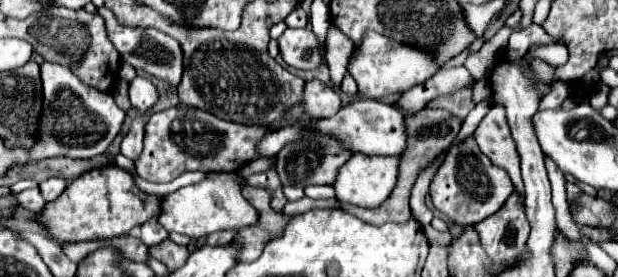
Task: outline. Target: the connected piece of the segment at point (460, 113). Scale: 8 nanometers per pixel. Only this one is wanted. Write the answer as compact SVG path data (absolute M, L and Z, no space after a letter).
M464 88L464 90L458 90L458 92L454 92L454 94L450 94L450 96L440 96L440 98L436 98L434 102L430 102L428 106L446 108L446 110L450 110L456 118L464 120L464 118L468 116L468 112L474 108L470 96L472 96L472 90L470 90L470 88Z

